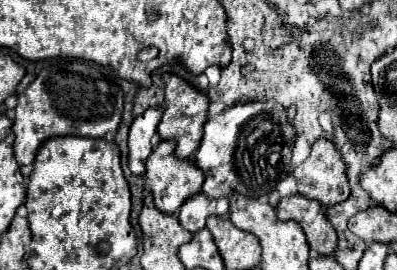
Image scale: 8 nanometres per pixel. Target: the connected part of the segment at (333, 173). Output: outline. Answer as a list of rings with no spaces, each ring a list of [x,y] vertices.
[[[317,139],[309,157],[293,171],[297,179],[297,191],[319,201],[323,207],[333,207],[349,197],[349,183],[345,175],[345,163],[339,151],[327,139]]]

